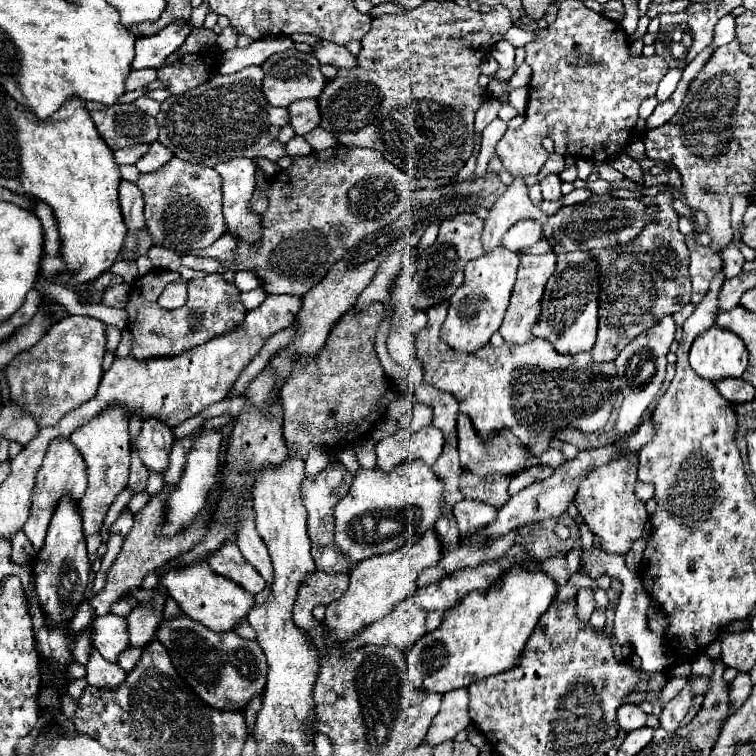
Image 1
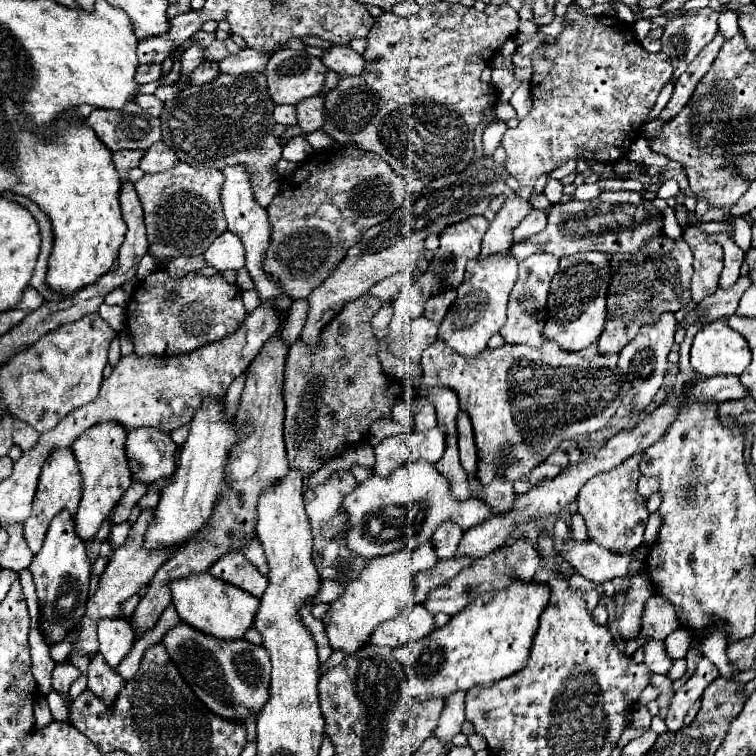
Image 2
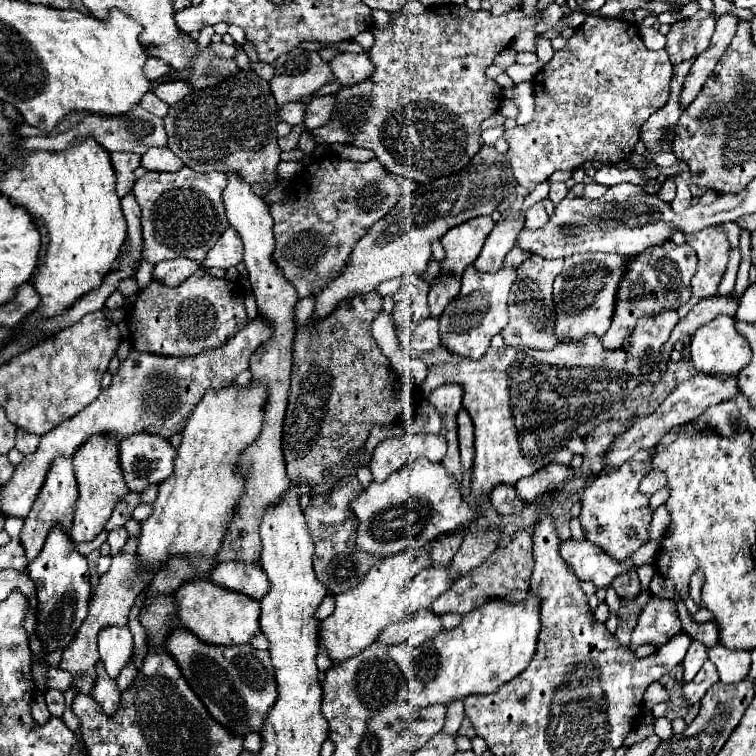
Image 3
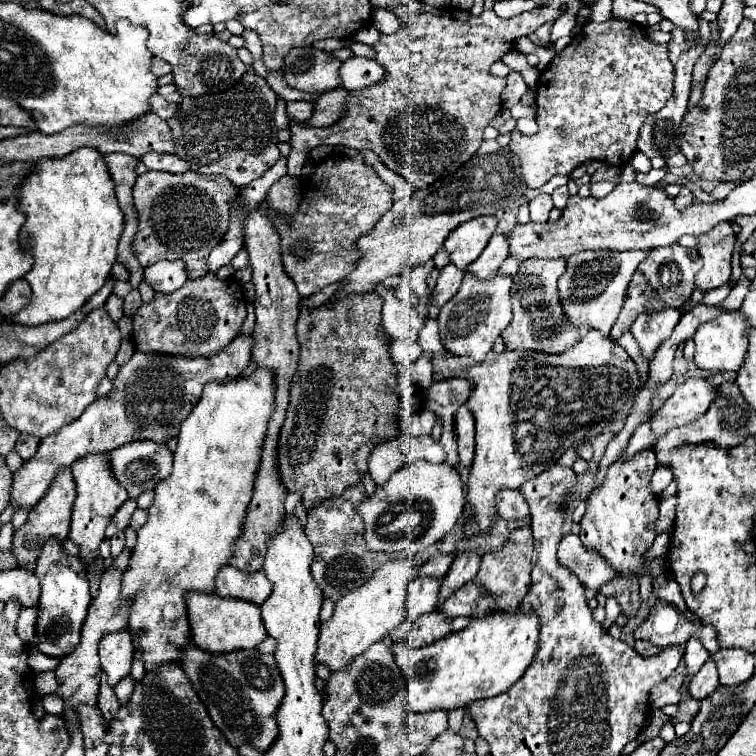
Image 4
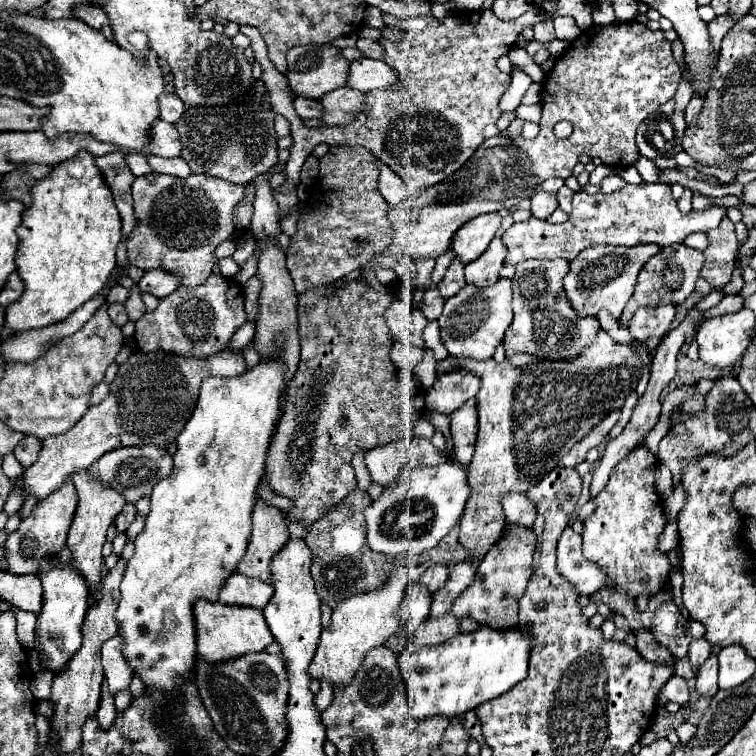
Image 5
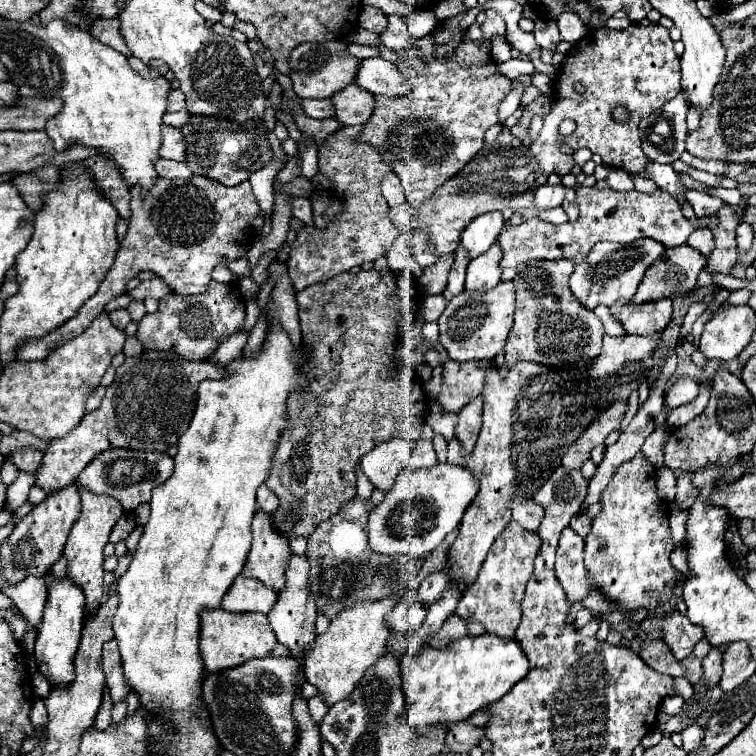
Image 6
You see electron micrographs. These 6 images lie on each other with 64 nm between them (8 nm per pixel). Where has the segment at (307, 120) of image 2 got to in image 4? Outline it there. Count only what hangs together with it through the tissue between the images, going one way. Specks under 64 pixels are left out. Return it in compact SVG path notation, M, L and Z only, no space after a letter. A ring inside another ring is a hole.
M336 88L336 90L330 90L330 92L322 94L314 102L314 114L308 120L308 124L314 126L314 128L334 124L338 120L340 112L342 112L342 106L344 106L346 96L348 96L348 90L346 88Z

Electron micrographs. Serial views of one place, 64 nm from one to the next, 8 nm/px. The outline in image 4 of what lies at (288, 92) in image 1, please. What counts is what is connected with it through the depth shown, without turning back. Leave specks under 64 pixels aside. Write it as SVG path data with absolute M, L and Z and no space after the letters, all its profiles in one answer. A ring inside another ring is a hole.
M292 48L284 56L284 80L290 88L300 92L326 92L338 88L340 60L330 58L328 52L314 48ZM279 98L274 110L274 121L278 128L284 128L288 124L288 118L286 118L286 100Z

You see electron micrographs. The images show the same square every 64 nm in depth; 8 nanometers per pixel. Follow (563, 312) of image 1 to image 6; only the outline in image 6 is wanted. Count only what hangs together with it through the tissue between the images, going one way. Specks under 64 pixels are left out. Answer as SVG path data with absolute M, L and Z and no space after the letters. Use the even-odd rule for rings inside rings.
M650 238L636 240L632 244L598 242L584 262L576 262L576 268L568 280L568 286L582 306L594 310L596 306L614 306L616 302L628 302L636 294L636 288L644 276L644 270L664 252L664 246Z

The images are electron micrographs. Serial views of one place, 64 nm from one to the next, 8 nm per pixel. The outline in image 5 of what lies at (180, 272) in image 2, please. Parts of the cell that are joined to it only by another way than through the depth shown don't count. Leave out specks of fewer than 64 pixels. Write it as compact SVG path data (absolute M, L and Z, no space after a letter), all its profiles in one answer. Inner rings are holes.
M148 270L144 272L144 276L138 282L142 292L150 292L158 298L164 298L168 294L172 294L178 286L180 286L180 276L178 274L168 274L166 270Z

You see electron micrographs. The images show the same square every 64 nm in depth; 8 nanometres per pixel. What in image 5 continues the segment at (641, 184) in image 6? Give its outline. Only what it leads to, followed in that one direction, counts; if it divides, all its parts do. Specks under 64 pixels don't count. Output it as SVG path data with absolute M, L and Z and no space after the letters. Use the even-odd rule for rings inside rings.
M635 166L622 168L622 170L619 170L619 174L628 184L638 185L644 182Z

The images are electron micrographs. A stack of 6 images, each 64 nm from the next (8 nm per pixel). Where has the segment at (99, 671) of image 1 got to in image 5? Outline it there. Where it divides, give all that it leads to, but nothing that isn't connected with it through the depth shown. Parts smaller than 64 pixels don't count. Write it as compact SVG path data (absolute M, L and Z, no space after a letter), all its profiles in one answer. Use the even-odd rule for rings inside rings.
M106 679L103 681L101 689L100 708L98 708L98 712L96 712L96 718L98 718L100 726L102 726L104 730L108 730L108 726L114 722L118 710L116 710L116 706L114 706L114 696L112 696L110 690L108 690Z

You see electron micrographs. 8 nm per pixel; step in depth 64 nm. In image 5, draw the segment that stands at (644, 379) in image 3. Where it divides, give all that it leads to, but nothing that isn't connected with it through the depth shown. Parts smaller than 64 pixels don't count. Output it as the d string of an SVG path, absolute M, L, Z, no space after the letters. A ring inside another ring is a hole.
M672 304L656 308L640 308L634 314L628 330L636 340L646 344L648 352L652 352L666 336L674 318L676 318L676 308Z

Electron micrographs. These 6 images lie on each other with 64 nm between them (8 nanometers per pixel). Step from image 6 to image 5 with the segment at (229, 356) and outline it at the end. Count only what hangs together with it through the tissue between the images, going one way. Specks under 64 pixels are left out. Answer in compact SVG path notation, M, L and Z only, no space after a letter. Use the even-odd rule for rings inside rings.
M248 320L248 322L244 322L244 326L240 330L236 330L228 348L230 350L242 350L244 346L248 346L252 342L252 338L254 338L254 322Z

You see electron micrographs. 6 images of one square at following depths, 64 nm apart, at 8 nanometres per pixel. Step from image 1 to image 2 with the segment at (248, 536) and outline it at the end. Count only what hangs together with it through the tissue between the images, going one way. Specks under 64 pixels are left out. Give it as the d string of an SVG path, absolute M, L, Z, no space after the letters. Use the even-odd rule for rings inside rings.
M252 538L252 542L248 542L248 546L244 546L242 554L246 556L246 560L254 565L261 574L267 576L268 564L266 554L264 554L264 548L260 546L258 538Z

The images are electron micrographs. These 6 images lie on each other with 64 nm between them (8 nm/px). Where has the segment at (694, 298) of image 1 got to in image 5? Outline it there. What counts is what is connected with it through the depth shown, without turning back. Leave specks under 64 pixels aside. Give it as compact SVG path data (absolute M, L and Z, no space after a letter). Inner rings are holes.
M724 218L718 228L708 232L708 248L704 250L704 266L700 276L712 288L724 288L734 270L734 254L738 250L738 238L734 224Z

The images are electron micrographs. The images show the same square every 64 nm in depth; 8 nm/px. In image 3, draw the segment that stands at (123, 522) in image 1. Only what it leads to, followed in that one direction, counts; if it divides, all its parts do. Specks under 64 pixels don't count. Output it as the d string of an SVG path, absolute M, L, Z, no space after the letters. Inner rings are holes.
M122 526L122 528L116 528L116 530L110 532L108 542L110 542L110 548L112 548L112 556L118 554L118 552L122 550L122 546L126 544L126 540L128 540L128 532L126 532L124 526Z

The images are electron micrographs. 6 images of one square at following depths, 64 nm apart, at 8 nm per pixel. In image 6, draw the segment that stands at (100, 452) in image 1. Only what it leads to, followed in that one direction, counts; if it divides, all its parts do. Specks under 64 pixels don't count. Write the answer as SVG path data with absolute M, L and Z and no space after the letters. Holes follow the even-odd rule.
M78 486L78 490L80 490L80 498L82 498L82 512L80 512L80 518L76 520L76 524L72 526L72 532L70 532L66 548L64 548L64 556L68 558L68 576L84 590L86 608L88 608L88 616L90 616L100 606L102 594L104 594L102 548L108 542L108 534L110 534L112 526L124 514L124 508L120 506L120 502L116 502L116 498L108 498L106 494L92 494L90 490L84 490L84 486Z

